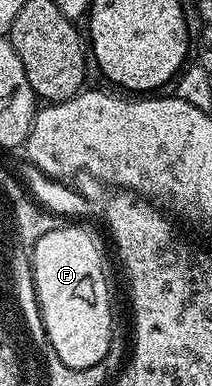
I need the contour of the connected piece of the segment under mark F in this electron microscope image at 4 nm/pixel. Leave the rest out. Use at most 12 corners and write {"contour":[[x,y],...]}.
{"contour":[[64,225],[33,247],[41,321],[71,369],[106,362],[101,251]]}

